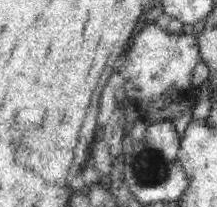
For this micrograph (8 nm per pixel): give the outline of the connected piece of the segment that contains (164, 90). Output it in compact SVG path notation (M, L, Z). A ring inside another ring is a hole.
M156 22L146 24L138 34L131 38L126 50L125 62L116 70L125 79L126 97L136 104L136 113L142 120L154 122L172 122L178 119L183 111L192 109L199 101L199 87L192 83L192 71L201 58L197 38L193 34L172 34L164 31ZM196 88L196 97L190 101L186 93Z

